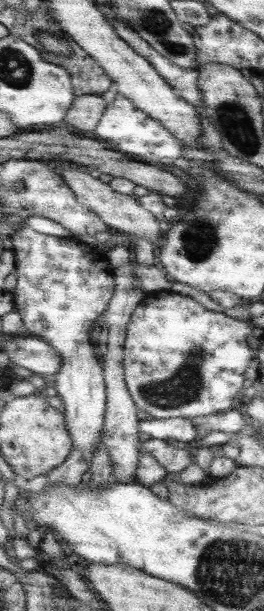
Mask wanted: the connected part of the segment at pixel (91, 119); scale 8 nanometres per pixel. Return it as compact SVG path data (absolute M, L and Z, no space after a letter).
M82 94L73 99L62 121L76 130L88 132L96 126L106 105L100 95Z

